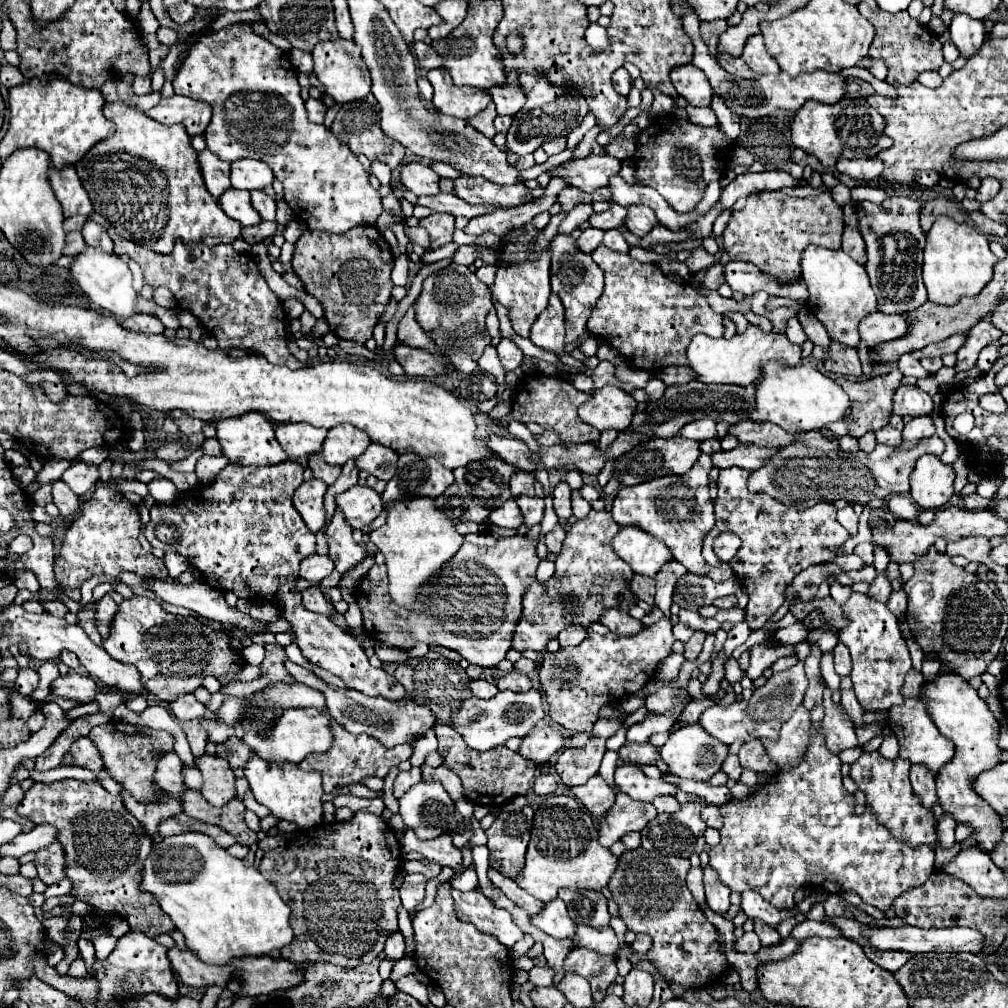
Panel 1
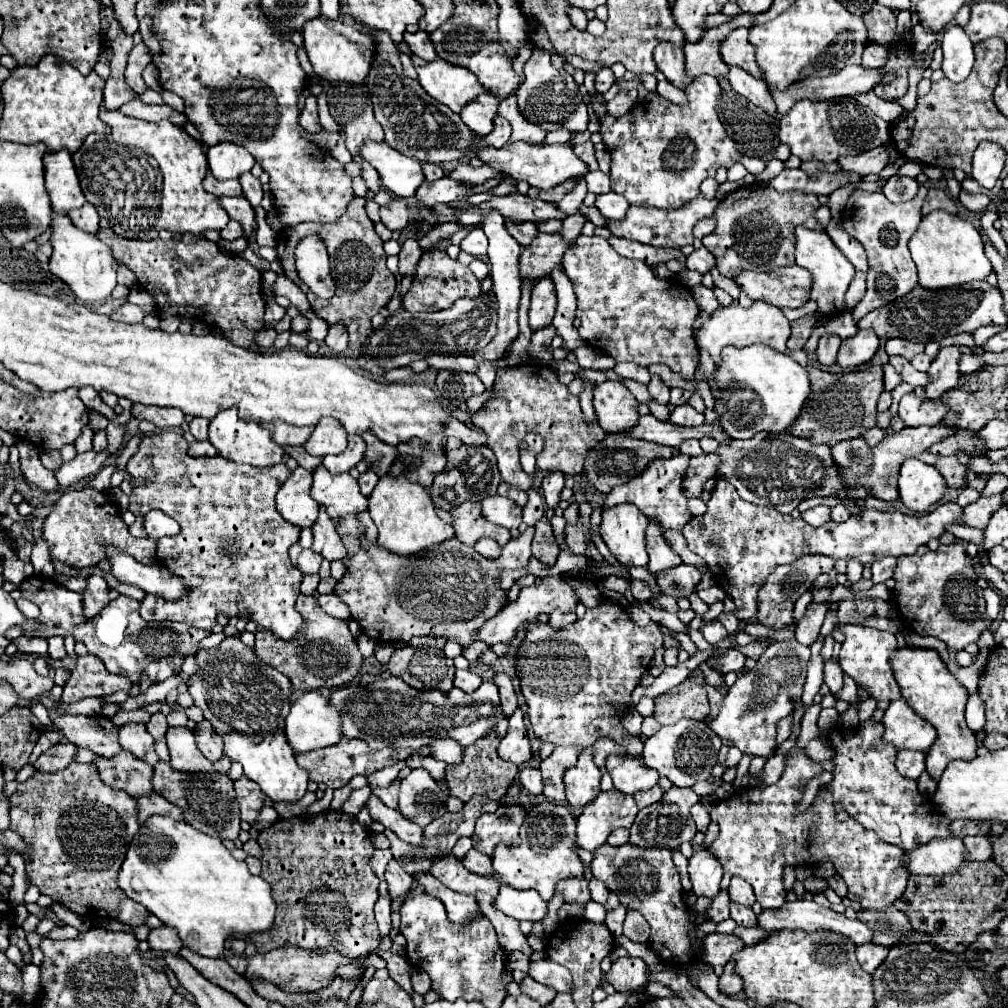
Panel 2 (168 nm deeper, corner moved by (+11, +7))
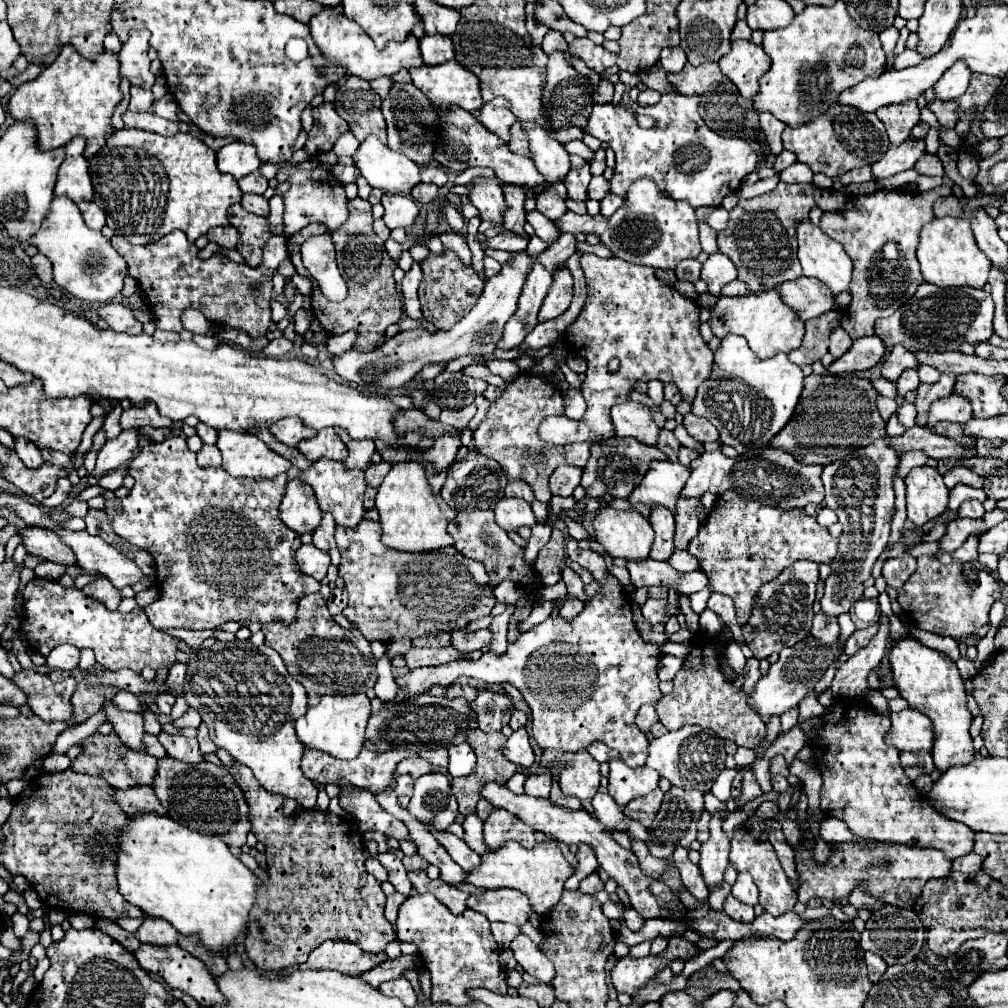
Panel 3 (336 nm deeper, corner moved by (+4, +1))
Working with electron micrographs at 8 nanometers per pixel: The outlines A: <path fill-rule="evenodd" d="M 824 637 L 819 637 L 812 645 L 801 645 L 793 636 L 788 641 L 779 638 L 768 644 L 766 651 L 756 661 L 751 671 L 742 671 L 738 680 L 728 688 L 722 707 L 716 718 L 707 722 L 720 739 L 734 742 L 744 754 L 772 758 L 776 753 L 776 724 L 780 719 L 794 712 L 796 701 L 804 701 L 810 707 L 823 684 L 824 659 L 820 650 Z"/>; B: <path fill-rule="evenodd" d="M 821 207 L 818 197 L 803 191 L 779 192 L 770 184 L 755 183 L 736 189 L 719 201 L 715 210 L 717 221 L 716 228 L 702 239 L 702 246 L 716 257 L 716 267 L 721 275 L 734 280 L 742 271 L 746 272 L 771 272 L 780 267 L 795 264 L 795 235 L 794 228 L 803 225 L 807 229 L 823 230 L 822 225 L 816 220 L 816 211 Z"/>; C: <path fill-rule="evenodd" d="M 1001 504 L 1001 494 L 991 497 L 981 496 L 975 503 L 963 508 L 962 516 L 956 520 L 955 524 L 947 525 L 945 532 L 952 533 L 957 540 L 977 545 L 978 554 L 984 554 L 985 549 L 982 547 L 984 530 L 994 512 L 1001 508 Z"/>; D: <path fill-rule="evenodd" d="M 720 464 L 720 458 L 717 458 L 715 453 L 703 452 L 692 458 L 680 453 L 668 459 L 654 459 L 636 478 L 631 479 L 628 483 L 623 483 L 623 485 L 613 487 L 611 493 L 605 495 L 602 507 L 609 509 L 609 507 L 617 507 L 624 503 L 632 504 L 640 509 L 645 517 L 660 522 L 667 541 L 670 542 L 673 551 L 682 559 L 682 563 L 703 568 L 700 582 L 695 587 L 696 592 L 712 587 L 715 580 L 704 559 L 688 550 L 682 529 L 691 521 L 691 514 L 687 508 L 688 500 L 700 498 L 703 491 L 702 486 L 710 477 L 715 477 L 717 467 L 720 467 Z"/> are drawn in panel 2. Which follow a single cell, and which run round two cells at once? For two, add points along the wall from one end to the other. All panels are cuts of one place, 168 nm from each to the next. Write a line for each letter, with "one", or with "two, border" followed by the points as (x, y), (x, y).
A: two, border (809, 646), (810, 657), (806, 665), (806, 676), (800, 695), (801, 698)
B: one
C: two, border (955, 523), (969, 526), (983, 530)
D: two, border (690, 458), (680, 480), (680, 489), (688, 499)

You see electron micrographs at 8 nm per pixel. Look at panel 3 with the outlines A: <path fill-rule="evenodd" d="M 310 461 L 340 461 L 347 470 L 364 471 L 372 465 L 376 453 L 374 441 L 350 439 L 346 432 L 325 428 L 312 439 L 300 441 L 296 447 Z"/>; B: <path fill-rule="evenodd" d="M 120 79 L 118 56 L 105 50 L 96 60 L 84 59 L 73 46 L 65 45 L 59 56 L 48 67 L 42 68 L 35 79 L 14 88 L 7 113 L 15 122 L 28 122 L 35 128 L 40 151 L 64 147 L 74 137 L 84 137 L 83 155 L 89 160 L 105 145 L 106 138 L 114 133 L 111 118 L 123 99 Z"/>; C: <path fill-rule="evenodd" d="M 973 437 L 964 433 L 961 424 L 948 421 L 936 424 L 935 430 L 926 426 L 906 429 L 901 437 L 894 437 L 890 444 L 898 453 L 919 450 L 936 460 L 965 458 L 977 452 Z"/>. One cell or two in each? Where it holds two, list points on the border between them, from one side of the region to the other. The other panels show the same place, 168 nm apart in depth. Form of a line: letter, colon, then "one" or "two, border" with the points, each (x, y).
A: two, border (339, 431), (339, 436), (347, 449), (347, 454), (342, 462)
B: one
C: two, border (933, 430), (950, 436), (963, 445), (974, 445)

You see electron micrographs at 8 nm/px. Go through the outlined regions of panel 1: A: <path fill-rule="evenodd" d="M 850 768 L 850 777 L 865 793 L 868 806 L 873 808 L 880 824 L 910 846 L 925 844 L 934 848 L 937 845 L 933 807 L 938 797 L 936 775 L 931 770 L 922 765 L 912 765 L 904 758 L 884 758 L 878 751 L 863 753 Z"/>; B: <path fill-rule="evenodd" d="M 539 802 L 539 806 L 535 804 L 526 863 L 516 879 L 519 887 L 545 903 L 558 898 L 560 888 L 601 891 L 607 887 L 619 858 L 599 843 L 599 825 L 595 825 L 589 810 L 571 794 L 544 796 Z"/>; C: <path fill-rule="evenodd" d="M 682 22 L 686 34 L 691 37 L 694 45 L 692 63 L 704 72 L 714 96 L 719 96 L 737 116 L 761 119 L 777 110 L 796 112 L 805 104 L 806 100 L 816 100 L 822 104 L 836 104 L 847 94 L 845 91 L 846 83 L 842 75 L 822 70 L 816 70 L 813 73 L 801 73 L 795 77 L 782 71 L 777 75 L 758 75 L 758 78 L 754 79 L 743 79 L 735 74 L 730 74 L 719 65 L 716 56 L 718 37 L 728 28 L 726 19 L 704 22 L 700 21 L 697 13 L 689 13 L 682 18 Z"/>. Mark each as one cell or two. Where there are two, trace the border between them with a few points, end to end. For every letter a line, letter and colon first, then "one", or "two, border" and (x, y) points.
A: two, border (911, 764), (908, 771), (911, 789), (920, 802), (932, 811)
B: one
C: two, border (700, 21), (698, 25), (699, 35), (709, 52), (715, 56)

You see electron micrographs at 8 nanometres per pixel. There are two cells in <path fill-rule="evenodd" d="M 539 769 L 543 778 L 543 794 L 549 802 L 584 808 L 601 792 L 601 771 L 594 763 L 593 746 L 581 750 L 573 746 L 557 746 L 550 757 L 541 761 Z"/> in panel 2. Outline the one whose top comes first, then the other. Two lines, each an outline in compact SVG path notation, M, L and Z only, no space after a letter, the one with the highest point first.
M557 746L550 757L541 761L539 769L543 778L543 794L549 802L566 804L563 776L568 768L576 764L579 754L578 747Z
M593 746L580 750L577 762L563 776L566 805L584 808L601 792L601 773L594 763Z

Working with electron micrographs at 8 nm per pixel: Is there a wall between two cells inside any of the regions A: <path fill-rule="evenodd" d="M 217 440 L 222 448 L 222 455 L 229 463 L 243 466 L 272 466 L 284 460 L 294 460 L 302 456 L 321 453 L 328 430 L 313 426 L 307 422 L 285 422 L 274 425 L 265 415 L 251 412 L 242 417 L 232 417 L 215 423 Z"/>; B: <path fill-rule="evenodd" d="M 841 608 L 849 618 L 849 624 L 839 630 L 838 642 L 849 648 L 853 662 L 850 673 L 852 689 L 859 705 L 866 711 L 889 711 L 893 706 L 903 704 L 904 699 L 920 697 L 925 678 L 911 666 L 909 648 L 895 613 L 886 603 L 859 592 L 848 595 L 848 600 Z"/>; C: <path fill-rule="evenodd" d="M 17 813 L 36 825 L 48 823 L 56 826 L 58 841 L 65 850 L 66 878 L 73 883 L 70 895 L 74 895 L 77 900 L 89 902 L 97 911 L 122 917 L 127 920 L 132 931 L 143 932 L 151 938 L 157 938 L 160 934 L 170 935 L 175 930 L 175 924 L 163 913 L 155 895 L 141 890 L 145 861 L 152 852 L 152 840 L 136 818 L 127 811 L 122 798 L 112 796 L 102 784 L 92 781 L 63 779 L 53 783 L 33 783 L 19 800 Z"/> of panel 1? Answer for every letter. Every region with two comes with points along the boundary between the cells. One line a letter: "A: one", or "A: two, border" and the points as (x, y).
A: two, border (275, 426), (274, 437), (288, 458)
B: two, border (911, 667), (905, 674), (900, 686), (899, 691), (904, 698)
C: one

